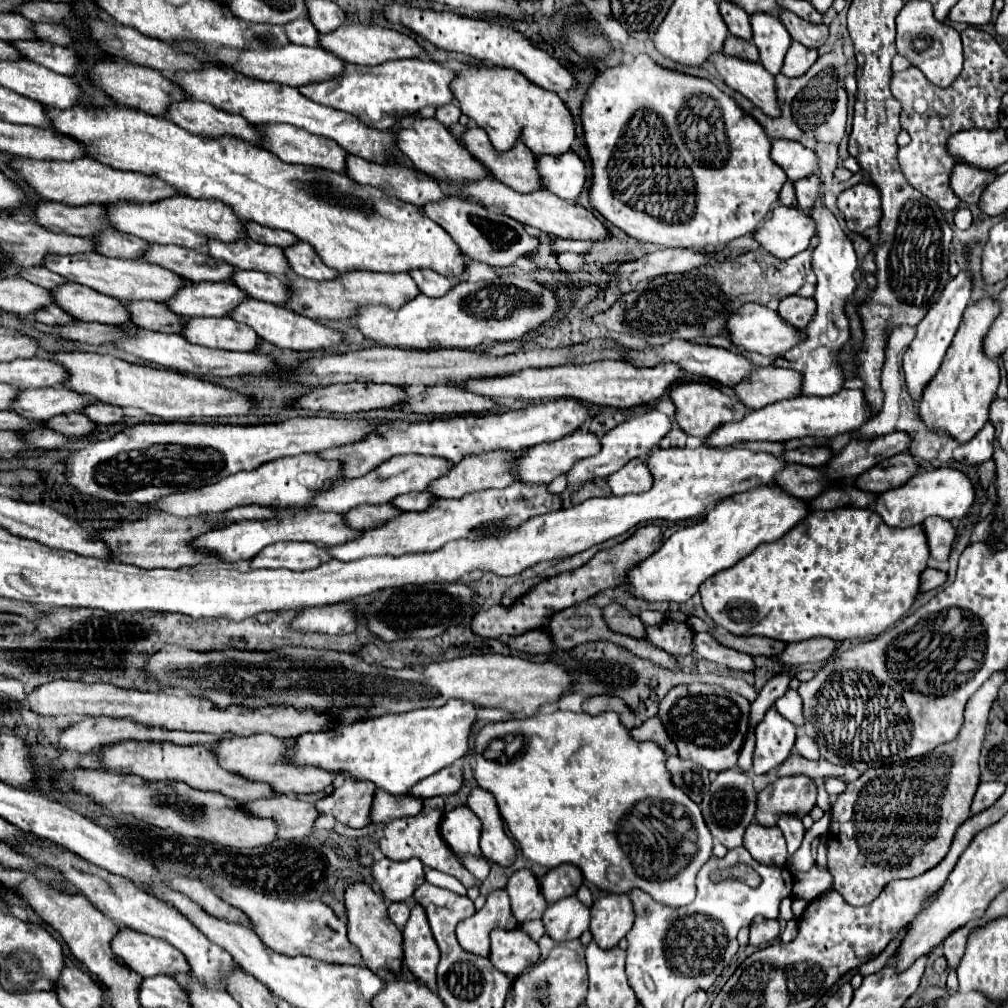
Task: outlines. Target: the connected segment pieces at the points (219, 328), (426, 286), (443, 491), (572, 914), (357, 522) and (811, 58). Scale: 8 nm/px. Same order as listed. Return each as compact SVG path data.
M190 317L184 321L184 329L180 335L194 345L204 345L210 349L226 349L226 351L254 351L260 341L258 335L250 331L250 327L234 323L234 319L230 317Z
M418 269L418 271L408 271L408 273L416 281L420 293L424 293L428 297L442 297L452 287L448 277L442 277L430 269Z
M492 451L486 455L468 455L450 467L446 475L430 483L426 491L436 499L460 499L484 489L502 489L514 483L510 471L506 473L506 459L514 459L514 453Z
M566 897L558 903L548 905L542 921L546 935L554 941L572 941L588 929L590 909L584 907L576 897Z
M362 505L362 507L354 507L352 511L344 513L344 523L352 529L364 531L370 527L378 527L382 525L386 519L392 519L394 515L400 515L402 511L394 511L394 507L388 505Z
M792 43L788 49L788 55L784 59L782 75L786 77L802 77L818 59L818 53L814 49L802 47L802 43Z

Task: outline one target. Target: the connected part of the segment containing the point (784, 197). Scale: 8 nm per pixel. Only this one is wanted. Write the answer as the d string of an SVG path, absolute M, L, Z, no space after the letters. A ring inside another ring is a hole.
M790 181L784 185L784 189L782 189L782 193L780 193L780 203L786 205L786 207L796 207L796 205L798 205L798 203L796 203L796 195L794 195L794 187L792 187Z

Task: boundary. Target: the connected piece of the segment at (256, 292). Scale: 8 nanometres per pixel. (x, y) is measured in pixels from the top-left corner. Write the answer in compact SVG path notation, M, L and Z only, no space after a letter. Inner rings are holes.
M234 271L230 283L240 287L248 297L268 301L274 305L284 305L288 287L284 281L262 271Z

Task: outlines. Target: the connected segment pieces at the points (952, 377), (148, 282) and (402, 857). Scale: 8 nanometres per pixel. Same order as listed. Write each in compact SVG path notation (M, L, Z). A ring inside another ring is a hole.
M982 299L964 311L958 333L938 373L928 383L926 393L922 395L922 401L918 407L920 419L926 423L928 431L942 431L944 435L956 439L960 445L968 443L988 421L990 401L994 399L1000 383L998 363L994 359L988 359L982 353L982 339L990 329L988 323L992 323L992 319L998 315L996 303L988 303L988 301L992 299ZM990 309L994 311L992 319L990 319Z
M94 251L84 253L84 255L46 255L44 259L44 267L50 269L52 273L58 273L62 277L66 277L72 283L80 283L86 285L98 293L122 299L122 301L130 301L130 299L150 299L150 301L162 301L162 299L170 299L170 295L174 295L174 291L178 291L178 287L182 287L184 279L180 279L178 275L174 275L172 271L166 271L164 267L158 265L148 265L142 259L114 259L114 257L104 257L98 255Z
M430 797L424 801L424 807L418 815L414 817L402 817L402 819L394 819L386 825L384 835L380 839L380 849L382 853L392 859L392 861L408 861L412 857L418 857L426 867L438 869L442 873L448 873L452 877L456 877L466 889L470 887L482 887L482 881L476 879L474 875L470 875L458 861L458 857L448 849L448 845L442 841L440 837L440 823L444 817L444 799L442 797Z

